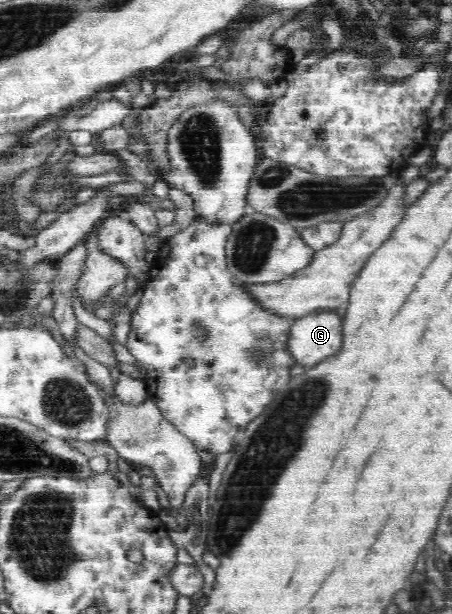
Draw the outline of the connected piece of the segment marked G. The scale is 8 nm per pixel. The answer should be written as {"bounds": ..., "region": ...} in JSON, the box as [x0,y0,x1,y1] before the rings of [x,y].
{"bounds":[290,308,343,367],"region":[[[318,308],[295,320],[290,345],[300,365],[312,367],[338,353],[343,343],[343,318],[339,308]]]}

